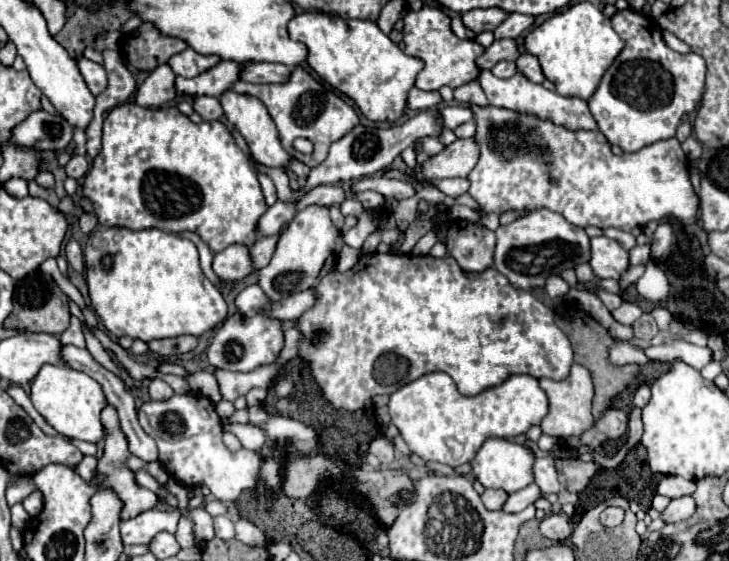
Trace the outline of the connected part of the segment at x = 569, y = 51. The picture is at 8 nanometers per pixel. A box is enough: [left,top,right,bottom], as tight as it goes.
[525,1,625,99]

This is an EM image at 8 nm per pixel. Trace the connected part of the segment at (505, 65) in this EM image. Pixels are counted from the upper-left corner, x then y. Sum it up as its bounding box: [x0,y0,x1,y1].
[491,61,517,79]

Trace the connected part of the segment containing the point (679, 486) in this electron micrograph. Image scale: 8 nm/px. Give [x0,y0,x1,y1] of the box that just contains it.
[657,477,695,499]

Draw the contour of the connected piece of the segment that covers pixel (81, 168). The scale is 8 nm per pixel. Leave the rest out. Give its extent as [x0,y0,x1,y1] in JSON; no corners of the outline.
[65,155,89,181]

